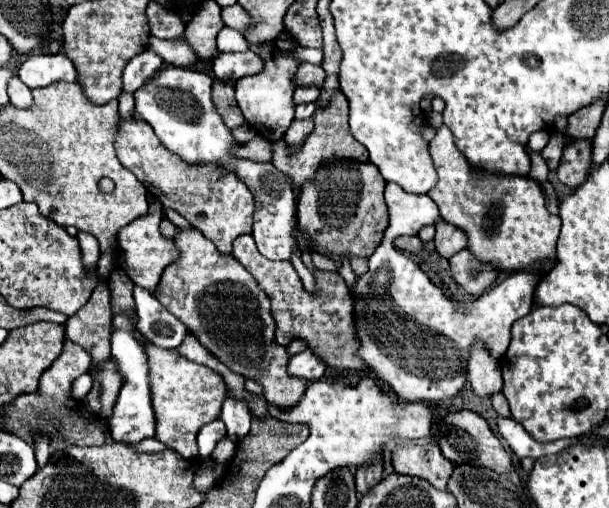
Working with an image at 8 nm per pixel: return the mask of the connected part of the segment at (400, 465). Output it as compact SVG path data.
M436 442L398 446L396 450L390 452L390 460L394 472L428 480L438 490L446 490L446 482L454 466L448 458L442 456Z

